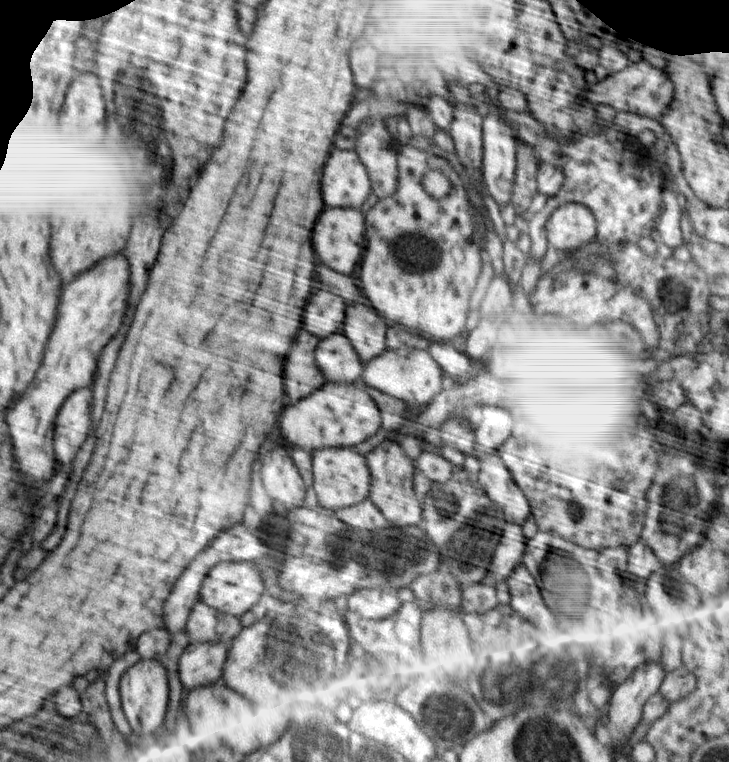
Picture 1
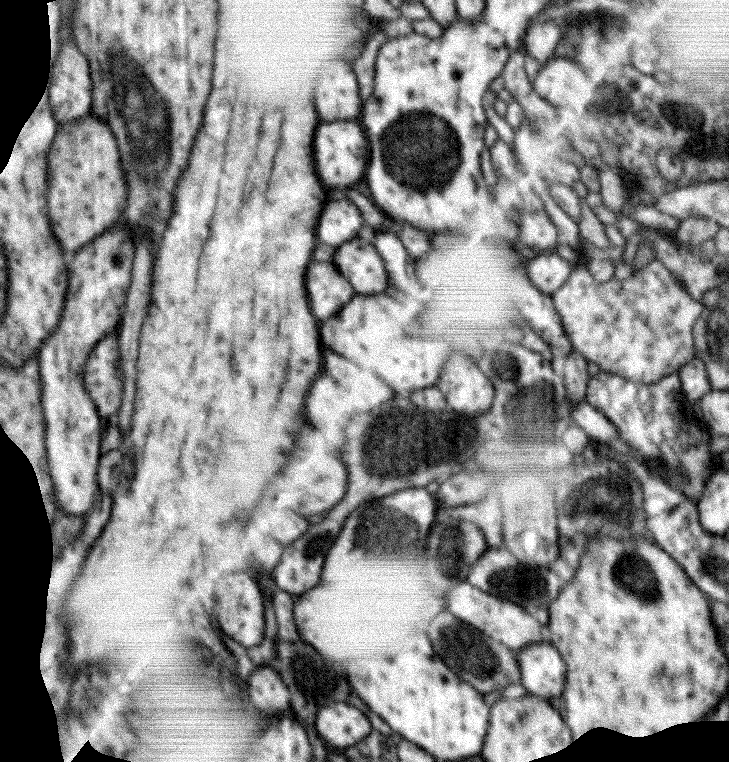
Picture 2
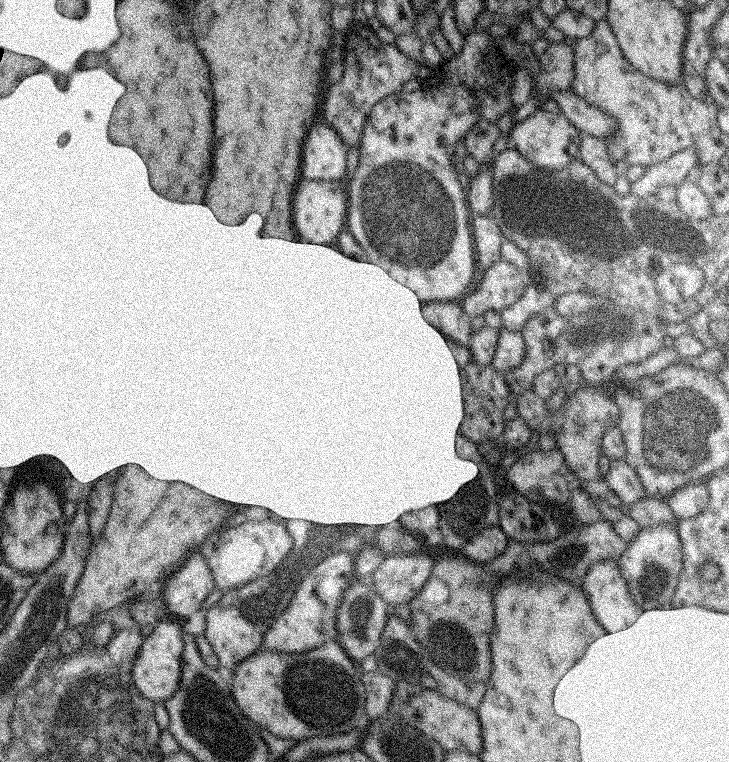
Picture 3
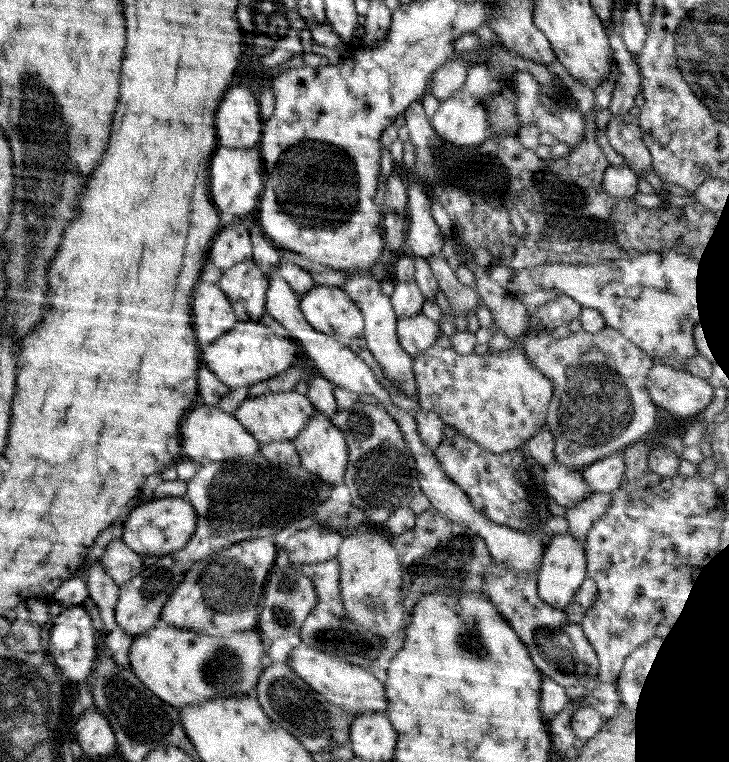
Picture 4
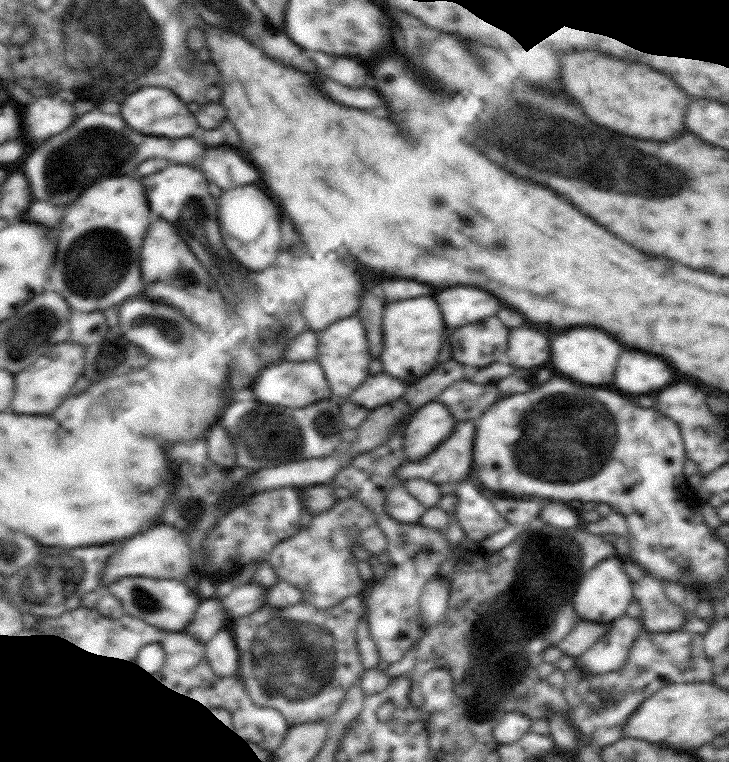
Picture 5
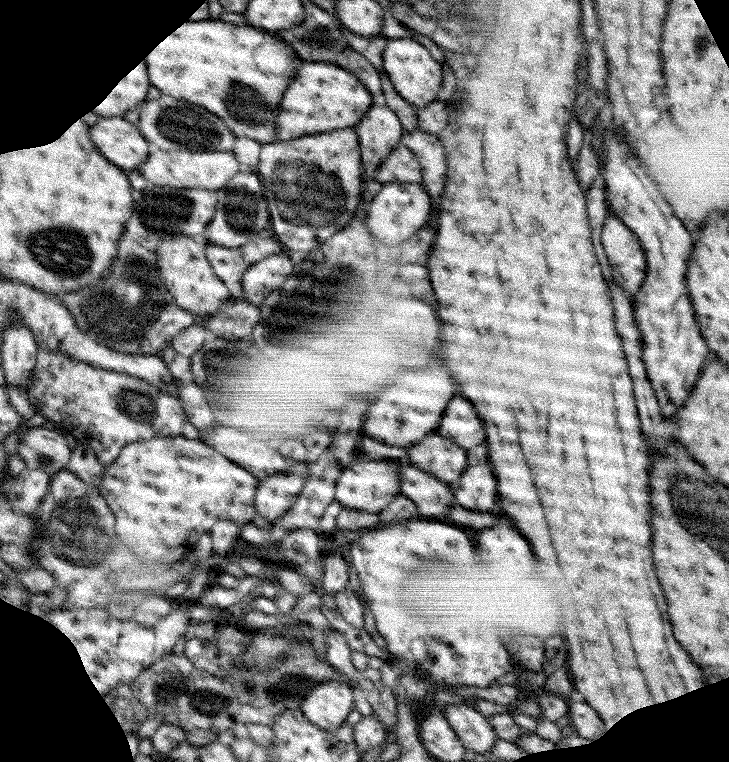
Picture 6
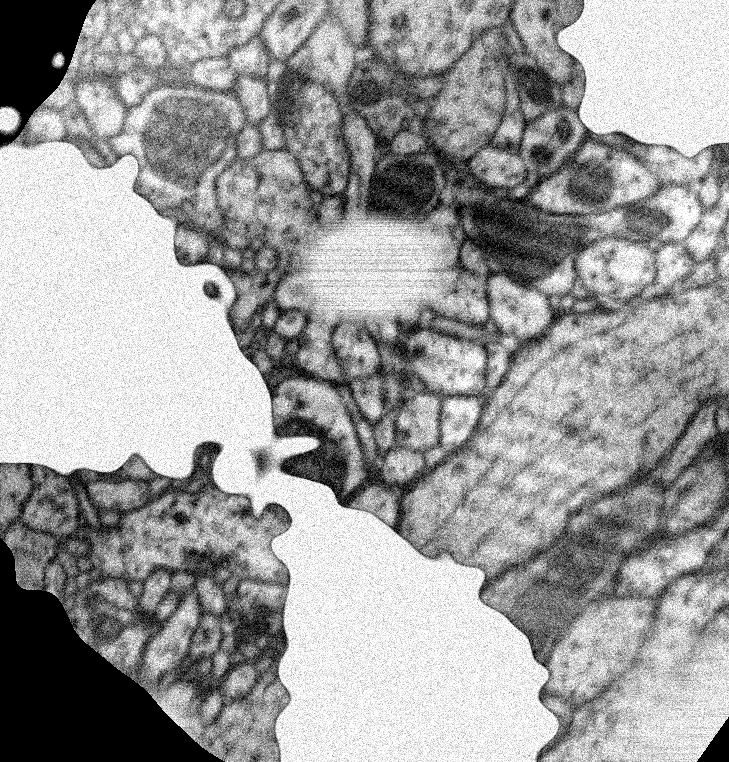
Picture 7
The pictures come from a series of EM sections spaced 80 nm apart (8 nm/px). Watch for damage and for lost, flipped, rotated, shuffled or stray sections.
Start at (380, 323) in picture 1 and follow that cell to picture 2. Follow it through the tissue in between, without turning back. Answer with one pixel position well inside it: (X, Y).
(399, 266)

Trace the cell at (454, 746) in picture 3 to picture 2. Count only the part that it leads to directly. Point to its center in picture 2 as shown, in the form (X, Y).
(496, 618)

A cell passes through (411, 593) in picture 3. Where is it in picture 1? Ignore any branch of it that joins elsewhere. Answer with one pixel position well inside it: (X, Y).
(373, 605)

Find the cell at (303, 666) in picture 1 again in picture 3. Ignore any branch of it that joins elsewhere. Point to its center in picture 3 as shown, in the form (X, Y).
(311, 621)

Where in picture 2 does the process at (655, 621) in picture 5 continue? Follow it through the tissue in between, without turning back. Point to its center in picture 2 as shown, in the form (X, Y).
(541, 39)

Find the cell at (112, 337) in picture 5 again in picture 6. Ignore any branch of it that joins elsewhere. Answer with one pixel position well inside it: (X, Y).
(157, 213)

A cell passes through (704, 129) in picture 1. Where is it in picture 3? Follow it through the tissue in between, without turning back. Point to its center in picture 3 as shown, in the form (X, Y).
(652, 34)

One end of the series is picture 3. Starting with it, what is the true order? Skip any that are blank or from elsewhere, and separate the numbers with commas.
3, 5, 7, 4, 2, 6, 1

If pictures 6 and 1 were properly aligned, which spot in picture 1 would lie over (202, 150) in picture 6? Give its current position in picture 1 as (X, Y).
(375, 743)

